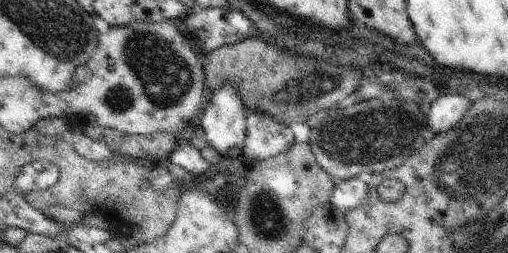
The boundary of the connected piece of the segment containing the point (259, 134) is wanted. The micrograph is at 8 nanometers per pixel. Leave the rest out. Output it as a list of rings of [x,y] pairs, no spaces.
[[[250,113],[246,117],[247,135],[243,155],[247,162],[260,162],[286,153],[295,143],[290,127],[276,123],[267,114]]]

